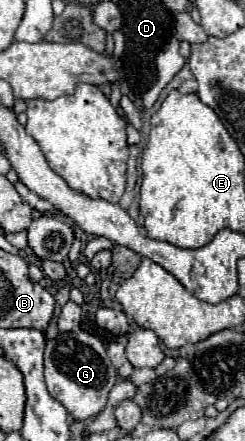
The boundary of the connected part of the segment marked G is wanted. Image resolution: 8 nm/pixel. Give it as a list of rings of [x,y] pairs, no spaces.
[[[73,330],[59,332],[55,338],[47,340],[45,384],[49,388],[49,394],[59,400],[75,420],[87,420],[97,416],[105,408],[109,390],[115,386],[115,382],[115,366],[111,364],[107,350],[97,336],[85,330]]]

